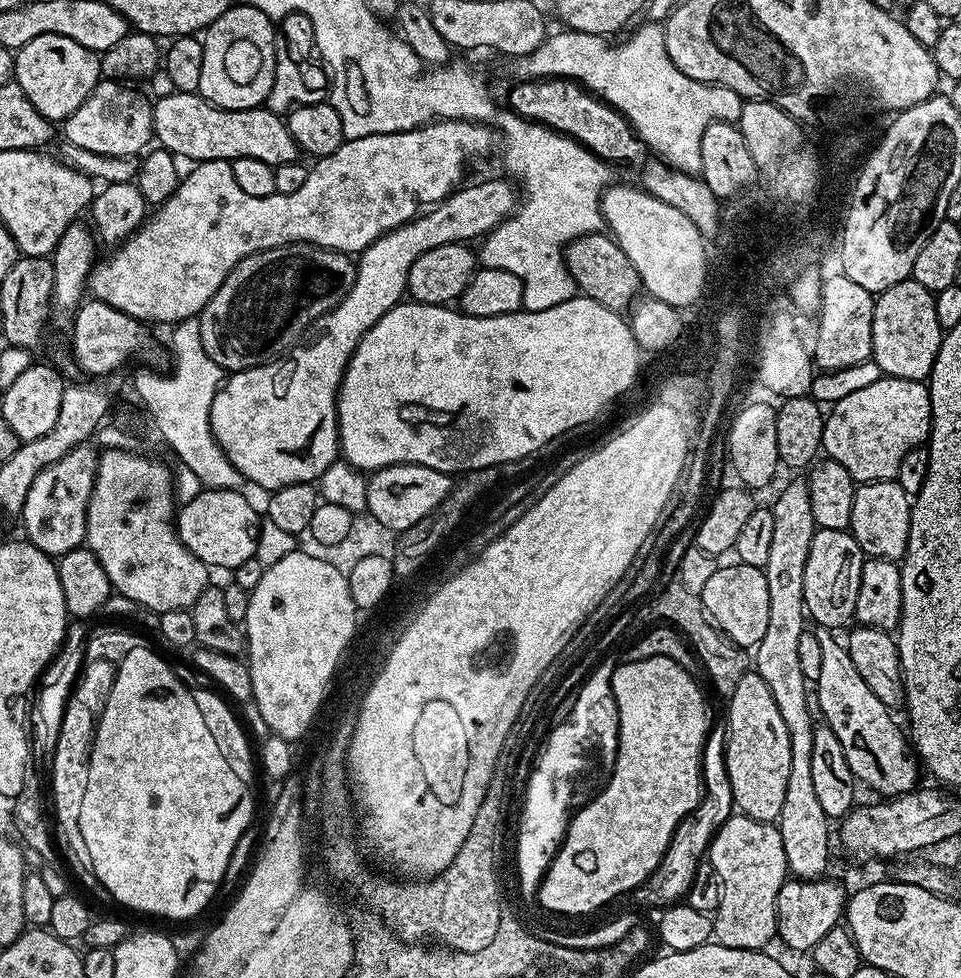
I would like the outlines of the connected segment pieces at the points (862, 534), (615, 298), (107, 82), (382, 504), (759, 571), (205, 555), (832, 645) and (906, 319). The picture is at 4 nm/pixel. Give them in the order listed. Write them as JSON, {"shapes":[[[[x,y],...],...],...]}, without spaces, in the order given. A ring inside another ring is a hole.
{"shapes":[[[[875,480],[860,484],[854,494],[854,510],[850,510],[848,528],[865,557],[880,556],[883,560],[903,561],[910,538],[912,500],[895,480]]],[[[599,231],[591,236],[578,237],[568,245],[564,260],[568,263],[568,272],[574,278],[577,289],[594,302],[606,306],[606,310],[623,313],[637,303],[642,292],[640,275],[611,235]]],[[[101,79],[86,102],[82,102],[82,106],[63,121],[63,139],[74,146],[82,146],[82,150],[94,150],[94,154],[136,156],[143,153],[149,147],[148,139],[151,141],[154,136],[153,101],[143,91],[135,92],[132,88],[135,87],[119,80]]],[[[395,464],[379,468],[367,477],[362,500],[368,503],[366,512],[397,534],[422,522],[444,499],[451,494],[454,480],[447,472],[439,472],[430,466]]],[[[731,562],[725,568],[717,567],[710,574],[710,582],[698,593],[712,623],[732,643],[745,650],[755,649],[756,643],[766,634],[766,622],[770,619],[770,594],[766,591],[763,568]]],[[[204,488],[192,501],[186,501],[174,517],[176,532],[180,535],[181,542],[197,558],[208,565],[209,569],[228,568],[235,570],[242,566],[242,562],[253,559],[256,554],[256,543],[259,542],[261,517],[256,517],[256,508],[243,496],[243,491],[231,488],[218,490],[217,488]]],[[[830,628],[815,629],[818,646],[822,646],[822,671],[814,681],[814,704],[822,715],[823,723],[838,734],[846,762],[861,785],[873,788],[884,798],[901,796],[917,787],[922,765],[909,737],[896,725],[893,713],[862,682],[862,674],[854,670],[850,654],[843,643],[836,641],[837,633]],[[820,707],[820,708],[819,708]]],[[[909,278],[879,293],[875,302],[871,359],[876,360],[883,375],[927,381],[942,339],[935,295],[928,292],[926,286],[918,286],[916,280]]]]}

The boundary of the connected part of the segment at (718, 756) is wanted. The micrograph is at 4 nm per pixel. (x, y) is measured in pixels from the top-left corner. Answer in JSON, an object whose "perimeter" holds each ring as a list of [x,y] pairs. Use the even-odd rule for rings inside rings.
{"perimeter":[[[713,723],[708,729],[708,738],[704,742],[704,755],[700,758],[702,769],[702,795],[700,805],[688,816],[683,816],[670,838],[668,848],[662,854],[658,866],[648,875],[652,882],[662,888],[662,894],[668,898],[668,905],[683,901],[691,890],[695,872],[706,853],[712,846],[716,831],[733,815],[732,787],[726,770],[724,749],[728,739],[728,730],[723,723]]]}

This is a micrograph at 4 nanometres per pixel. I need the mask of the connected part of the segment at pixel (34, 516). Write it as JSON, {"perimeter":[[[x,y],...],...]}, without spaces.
{"perimeter":[[[91,443],[80,444],[34,478],[34,486],[30,486],[30,494],[26,494],[22,513],[23,535],[29,544],[47,556],[65,556],[85,543],[88,503],[96,481],[97,459],[97,449]]]}

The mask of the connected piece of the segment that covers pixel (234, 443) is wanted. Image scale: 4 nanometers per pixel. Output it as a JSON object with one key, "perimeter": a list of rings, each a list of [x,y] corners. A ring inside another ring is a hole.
{"perimeter":[[[503,179],[484,180],[481,184],[470,185],[469,188],[461,186],[451,196],[431,205],[413,220],[407,220],[402,226],[378,237],[369,248],[359,253],[354,286],[346,294],[346,298],[342,298],[338,306],[334,306],[325,316],[312,323],[311,335],[307,339],[297,343],[279,360],[231,373],[221,383],[210,406],[210,426],[218,446],[222,446],[226,458],[230,458],[232,465],[247,483],[249,480],[250,483],[265,488],[265,493],[271,494],[286,486],[319,481],[320,475],[330,465],[337,463],[341,450],[336,400],[340,397],[340,383],[348,369],[350,358],[355,354],[364,335],[376,325],[378,318],[382,318],[382,314],[386,314],[395,304],[405,299],[410,266],[414,266],[414,262],[418,262],[418,258],[422,258],[426,250],[434,250],[434,246],[468,244],[476,239],[479,241],[516,211],[517,189],[511,179]]]}

